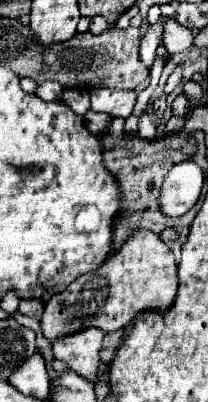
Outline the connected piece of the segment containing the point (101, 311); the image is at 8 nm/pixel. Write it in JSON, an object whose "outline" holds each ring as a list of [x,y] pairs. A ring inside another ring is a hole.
{"outline":[[[134,231],[124,245],[98,269],[80,275],[66,291],[52,295],[40,317],[48,341],[70,335],[84,327],[98,327],[104,333],[122,329],[144,309],[168,309],[176,297],[178,269],[170,247],[152,231]]]}

